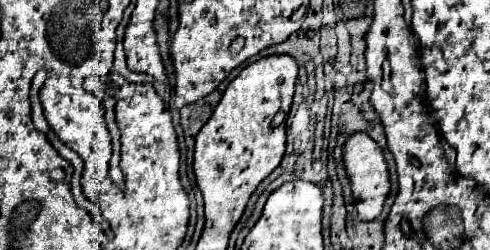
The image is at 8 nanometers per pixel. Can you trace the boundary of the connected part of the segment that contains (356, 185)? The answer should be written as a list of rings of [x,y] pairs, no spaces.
[[[355,132],[351,134],[345,144],[343,144],[343,166],[345,166],[345,174],[347,180],[351,184],[351,194],[355,198],[353,206],[359,214],[361,220],[375,220],[381,214],[381,208],[385,204],[385,198],[389,194],[389,172],[387,172],[387,164],[383,158],[381,148],[363,132]]]

